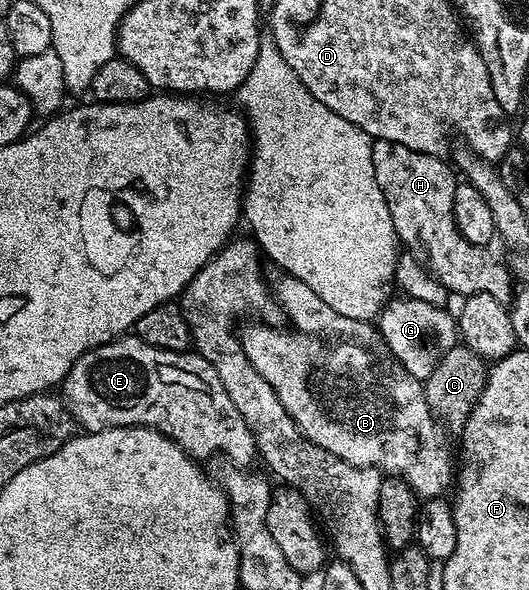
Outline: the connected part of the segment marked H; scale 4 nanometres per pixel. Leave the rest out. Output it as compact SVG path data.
M377 139L372 142L371 148L375 180L385 197L385 205L389 207L389 217L393 219L393 229L400 244L404 248L420 247L427 271L452 296L489 293L489 297L497 297L497 301L510 304L513 298L510 270L504 264L502 267L487 247L465 241L457 229L453 217L456 172L450 166L447 168L440 156L417 153L417 149L405 149L405 145L397 145L393 141Z

